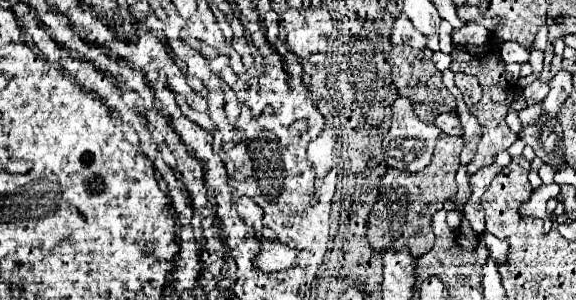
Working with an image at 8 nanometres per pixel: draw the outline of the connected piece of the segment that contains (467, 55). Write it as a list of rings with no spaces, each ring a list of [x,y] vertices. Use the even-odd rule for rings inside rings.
[[[490,39],[490,41],[486,41],[484,45],[478,45],[478,47],[476,45],[456,45],[450,55],[452,55],[450,69],[474,75],[480,81],[480,87],[482,87],[482,99],[470,109],[472,115],[478,119],[480,127],[482,127],[482,139],[480,139],[478,151],[476,151],[476,157],[468,165],[468,175],[472,175],[480,167],[492,165],[494,157],[500,151],[506,151],[518,139],[518,135],[512,133],[510,127],[506,125],[506,113],[508,113],[510,103],[514,99],[514,85],[510,85],[504,77],[504,65],[506,63],[500,57],[500,43],[494,41],[494,39]]]

